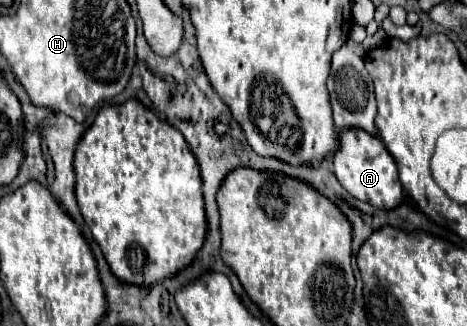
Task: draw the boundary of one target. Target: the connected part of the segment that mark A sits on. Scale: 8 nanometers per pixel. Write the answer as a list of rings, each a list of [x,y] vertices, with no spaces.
[[[343,129],[339,135],[339,149],[333,155],[335,177],[355,199],[361,199],[379,209],[395,209],[403,201],[403,185],[399,181],[397,165],[387,153],[383,141],[363,129]]]

